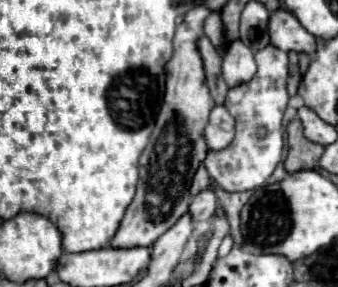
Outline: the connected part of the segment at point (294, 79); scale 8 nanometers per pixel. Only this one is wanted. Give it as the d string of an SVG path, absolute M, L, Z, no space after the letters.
M290 51L288 55L290 55L290 65L288 65L288 69L290 69L290 75L288 75L288 95L292 97L298 91L298 85L302 81L302 73L298 69L298 53Z

